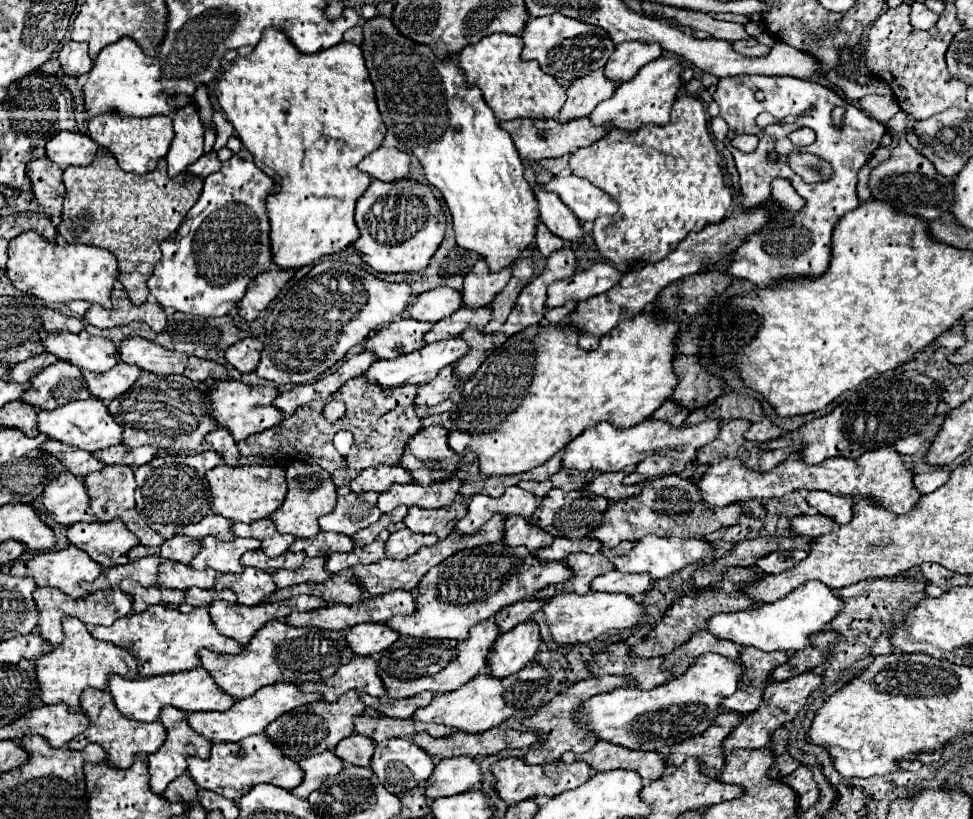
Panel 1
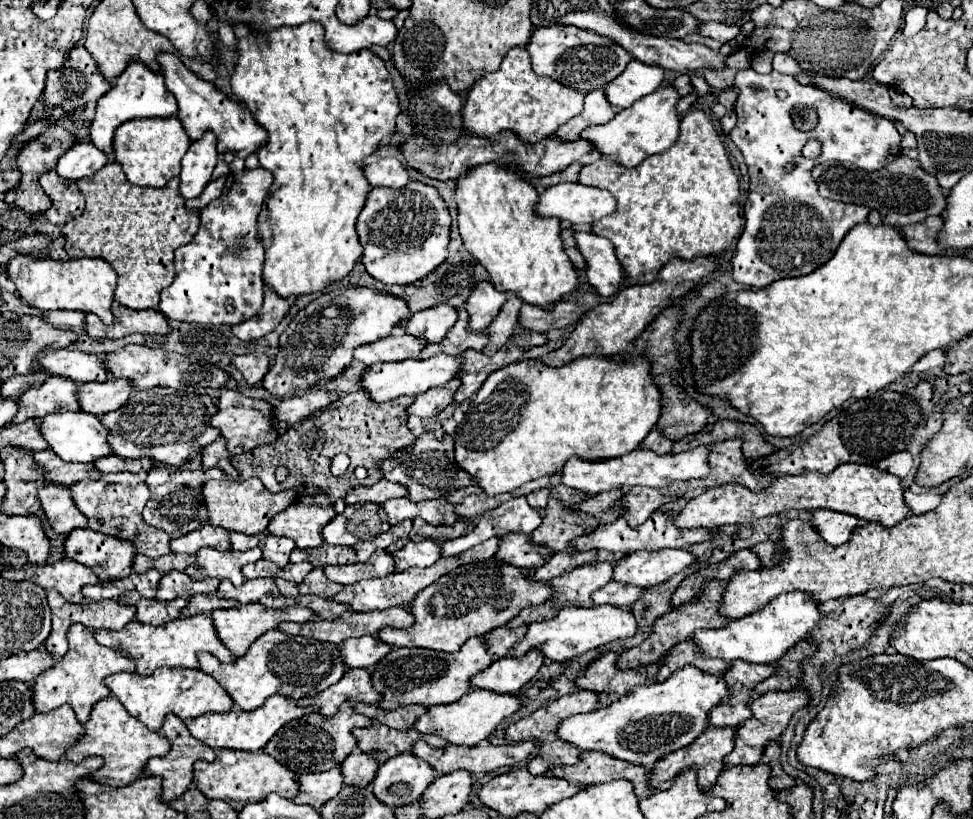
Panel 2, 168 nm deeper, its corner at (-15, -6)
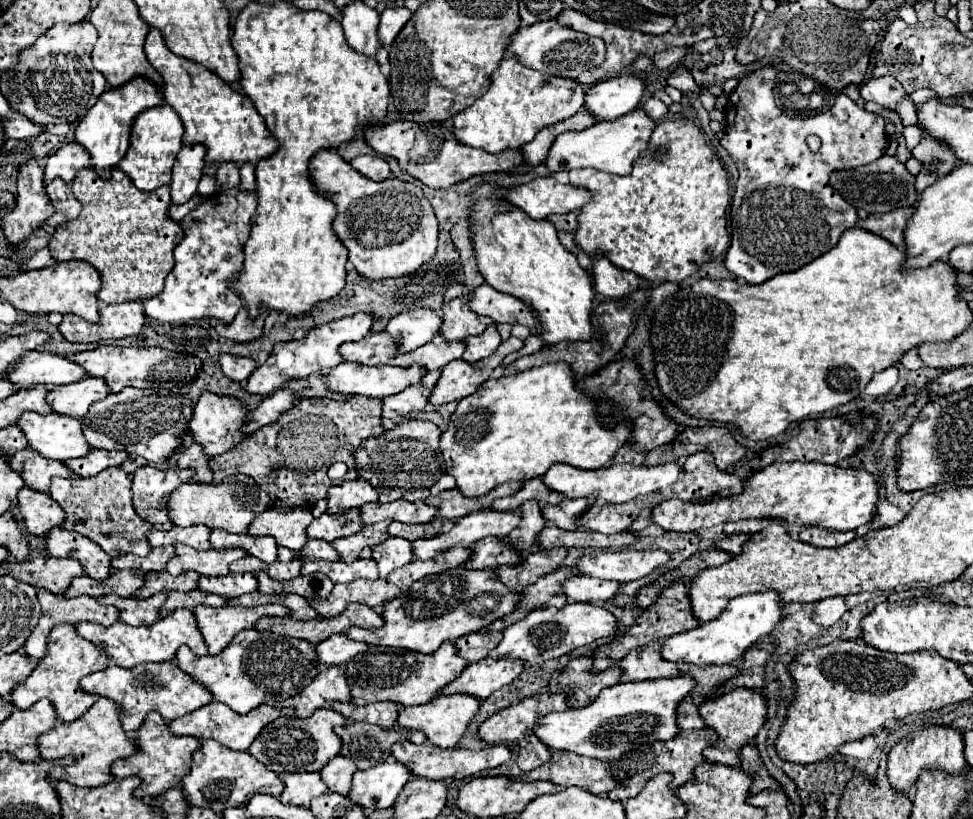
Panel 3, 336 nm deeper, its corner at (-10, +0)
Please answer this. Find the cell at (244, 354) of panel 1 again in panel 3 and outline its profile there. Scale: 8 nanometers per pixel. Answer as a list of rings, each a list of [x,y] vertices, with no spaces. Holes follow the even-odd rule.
[[[220,354],[218,362],[220,362],[220,368],[222,368],[224,376],[228,376],[234,382],[248,380],[248,376],[252,374],[252,370],[256,368],[256,362],[252,358],[232,356],[232,354]]]

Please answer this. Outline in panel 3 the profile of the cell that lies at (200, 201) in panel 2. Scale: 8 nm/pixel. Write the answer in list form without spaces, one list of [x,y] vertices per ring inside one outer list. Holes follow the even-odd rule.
[[[194,196],[194,198],[190,198],[186,204],[182,204],[182,206],[170,206],[170,210],[168,210],[168,218],[170,220],[174,220],[174,222],[180,222],[186,214],[190,214],[194,208],[198,208],[200,206],[200,196]]]

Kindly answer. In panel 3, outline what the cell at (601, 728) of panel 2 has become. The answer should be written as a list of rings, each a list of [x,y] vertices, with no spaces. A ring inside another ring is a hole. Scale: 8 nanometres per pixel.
[[[690,676],[614,684],[610,688],[604,688],[598,694],[598,698],[584,708],[570,708],[564,712],[552,712],[552,714],[538,718],[532,732],[536,734],[536,738],[542,744],[550,746],[550,750],[566,750],[566,752],[574,752],[578,756],[588,756],[588,758],[596,758],[596,760],[614,760],[630,750],[636,750],[642,744],[674,738],[680,732],[678,724],[676,724],[676,706],[694,686],[696,686],[696,682]]]

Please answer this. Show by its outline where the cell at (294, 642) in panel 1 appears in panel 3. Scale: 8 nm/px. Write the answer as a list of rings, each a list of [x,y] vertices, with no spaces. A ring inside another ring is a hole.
[[[254,628],[238,632],[216,656],[208,654],[196,658],[188,646],[180,646],[174,664],[194,682],[206,686],[216,702],[228,704],[238,714],[248,714],[260,704],[274,704],[292,698],[318,674],[318,658],[310,642],[284,638],[272,632],[258,632]]]

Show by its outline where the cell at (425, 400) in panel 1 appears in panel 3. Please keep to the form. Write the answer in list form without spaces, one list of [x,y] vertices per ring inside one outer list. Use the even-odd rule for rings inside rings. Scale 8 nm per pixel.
[[[438,370],[428,372],[418,384],[408,386],[406,390],[402,390],[396,396],[384,398],[382,400],[382,418],[398,418],[398,416],[406,416],[410,412],[422,412],[424,406],[428,404],[426,398],[430,396],[430,390],[434,390],[434,382],[438,380]]]

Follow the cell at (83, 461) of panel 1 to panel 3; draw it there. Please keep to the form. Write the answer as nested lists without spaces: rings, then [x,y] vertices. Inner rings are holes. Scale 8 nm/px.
[[[24,448],[18,454],[8,458],[8,464],[14,472],[18,472],[24,480],[24,486],[30,490],[46,492],[50,488],[50,480],[54,476],[72,478],[70,468],[64,462],[42,458],[40,454],[34,454],[34,450]]]

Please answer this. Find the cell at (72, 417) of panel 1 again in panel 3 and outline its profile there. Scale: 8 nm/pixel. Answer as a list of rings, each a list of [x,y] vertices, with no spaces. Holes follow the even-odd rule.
[[[26,412],[16,426],[26,434],[28,446],[48,460],[70,460],[86,456],[90,446],[82,438],[82,426],[76,418],[62,414],[34,414]]]

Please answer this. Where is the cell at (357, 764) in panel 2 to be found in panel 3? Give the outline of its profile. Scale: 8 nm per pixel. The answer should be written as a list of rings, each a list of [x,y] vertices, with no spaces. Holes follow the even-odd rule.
[[[336,756],[334,760],[330,760],[328,766],[324,766],[320,770],[320,778],[326,782],[330,792],[346,796],[350,792],[350,782],[352,782],[354,772],[356,772],[354,762],[346,760],[342,756]]]

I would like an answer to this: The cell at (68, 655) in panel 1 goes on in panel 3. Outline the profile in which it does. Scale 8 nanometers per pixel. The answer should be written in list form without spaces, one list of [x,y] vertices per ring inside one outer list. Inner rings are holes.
[[[58,624],[48,634],[46,656],[38,662],[38,666],[32,670],[32,674],[24,682],[12,688],[10,702],[18,710],[26,710],[40,698],[48,698],[60,722],[74,722],[94,704],[94,696],[82,692],[78,682],[90,672],[104,670],[108,664],[110,664],[110,658],[106,658],[106,652],[100,646],[94,646],[92,642],[86,642],[84,638],[80,638],[72,624]]]

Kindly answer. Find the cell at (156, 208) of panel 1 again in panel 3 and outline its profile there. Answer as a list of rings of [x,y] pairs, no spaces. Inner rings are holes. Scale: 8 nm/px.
[[[84,168],[76,174],[72,192],[80,200],[82,212],[76,220],[56,228],[50,236],[48,248],[52,258],[56,262],[84,260],[92,264],[102,280],[98,300],[106,304],[158,296],[164,288],[166,274],[174,266],[172,252],[184,238],[182,226],[166,218],[166,210],[170,208],[170,186],[142,192],[118,168],[112,170],[110,180],[102,180],[94,170]]]

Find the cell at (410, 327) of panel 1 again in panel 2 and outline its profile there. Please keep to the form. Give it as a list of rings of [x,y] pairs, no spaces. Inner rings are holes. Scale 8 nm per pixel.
[[[413,334],[387,336],[367,346],[359,346],[353,356],[363,364],[371,366],[377,362],[399,362],[407,358],[419,358],[425,346],[427,346],[427,340],[423,336],[413,336]]]

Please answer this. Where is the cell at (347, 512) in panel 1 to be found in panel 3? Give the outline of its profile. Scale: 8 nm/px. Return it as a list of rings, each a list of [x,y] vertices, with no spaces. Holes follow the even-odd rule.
[[[346,510],[342,514],[330,516],[330,514],[322,514],[320,518],[312,520],[312,524],[308,526],[306,534],[308,538],[318,538],[318,540],[326,540],[332,542],[336,538],[342,536],[350,536],[358,530],[362,530],[362,520],[360,520],[360,510]]]

